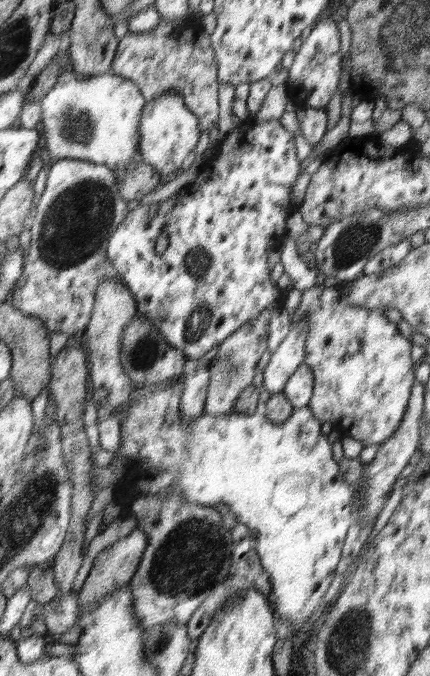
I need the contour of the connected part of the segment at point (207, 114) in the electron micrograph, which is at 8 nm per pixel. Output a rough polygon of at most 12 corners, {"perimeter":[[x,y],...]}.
{"perimeter":[[216,16],[162,17],[119,40],[111,71],[146,103],[182,95],[219,119]]}

